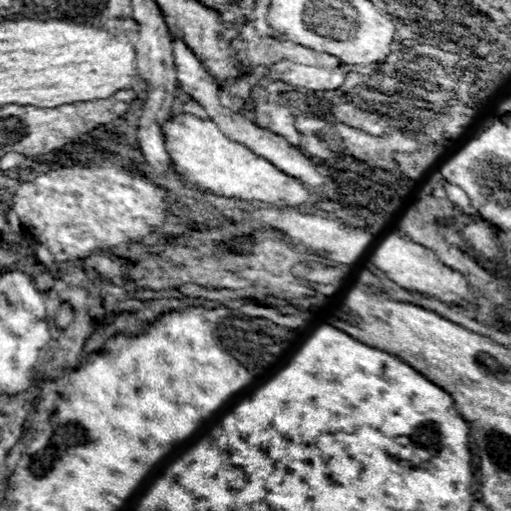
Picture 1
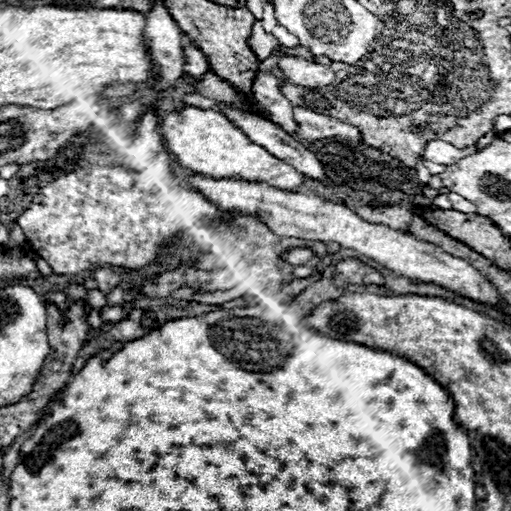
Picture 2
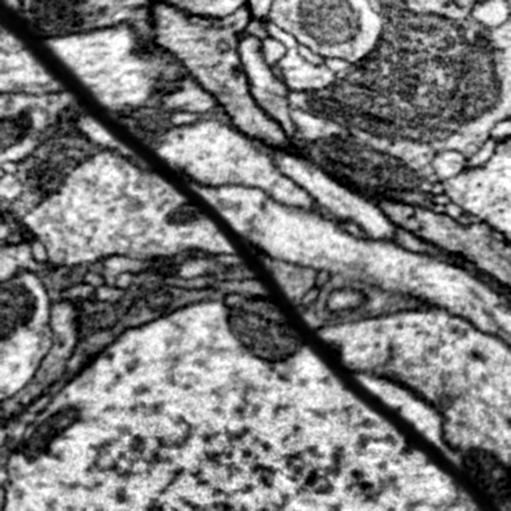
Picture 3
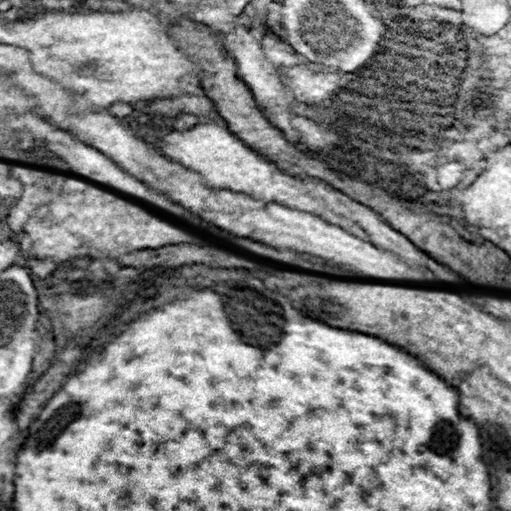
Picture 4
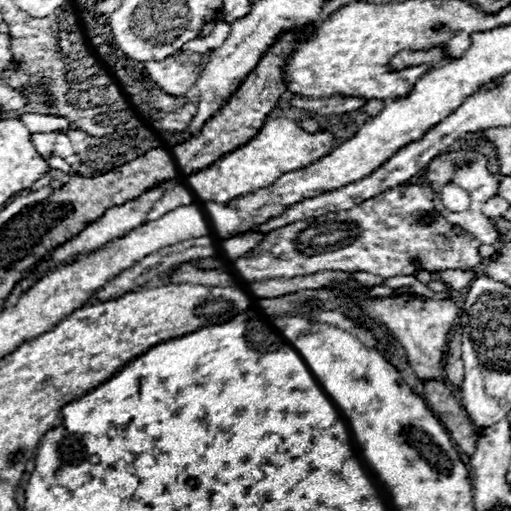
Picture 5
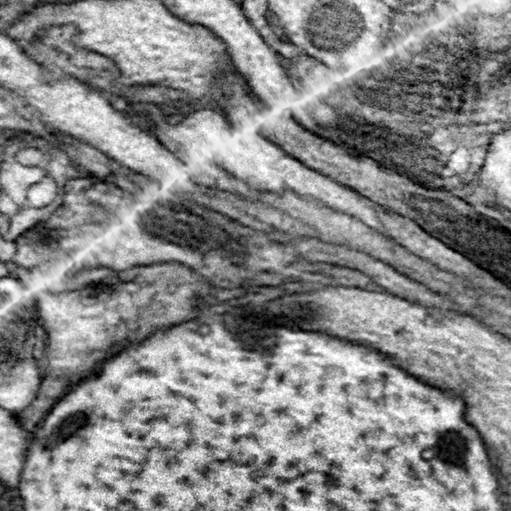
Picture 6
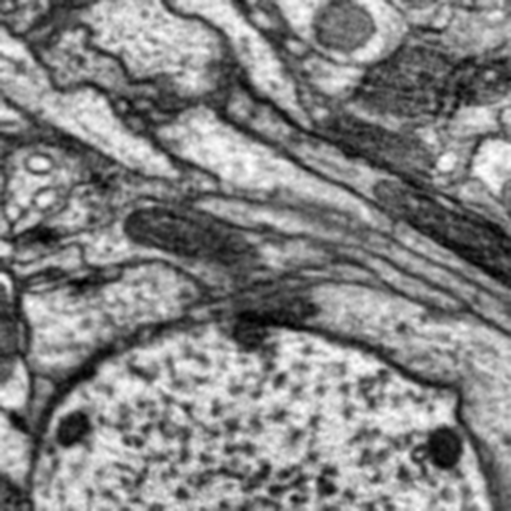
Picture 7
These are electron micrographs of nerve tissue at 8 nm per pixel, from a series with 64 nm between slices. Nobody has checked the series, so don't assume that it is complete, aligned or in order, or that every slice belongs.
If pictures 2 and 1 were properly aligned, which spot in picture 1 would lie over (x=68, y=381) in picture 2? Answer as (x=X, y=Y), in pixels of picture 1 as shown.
(x=73, y=379)

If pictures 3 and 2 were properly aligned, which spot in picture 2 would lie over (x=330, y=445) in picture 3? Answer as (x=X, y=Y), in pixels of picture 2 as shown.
(x=325, y=458)

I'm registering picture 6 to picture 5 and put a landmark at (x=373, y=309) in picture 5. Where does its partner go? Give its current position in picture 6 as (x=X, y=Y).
(x=133, y=306)

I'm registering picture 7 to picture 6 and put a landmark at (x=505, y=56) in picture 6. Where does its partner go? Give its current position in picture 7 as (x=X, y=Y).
(x=502, y=66)

